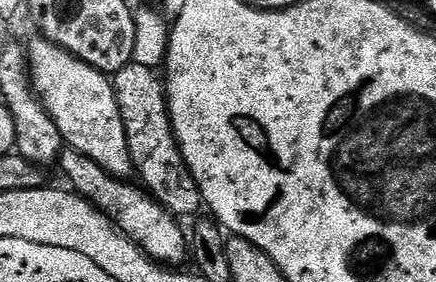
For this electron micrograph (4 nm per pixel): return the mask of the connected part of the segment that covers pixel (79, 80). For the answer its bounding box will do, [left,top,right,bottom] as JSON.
[26,38,134,178]

